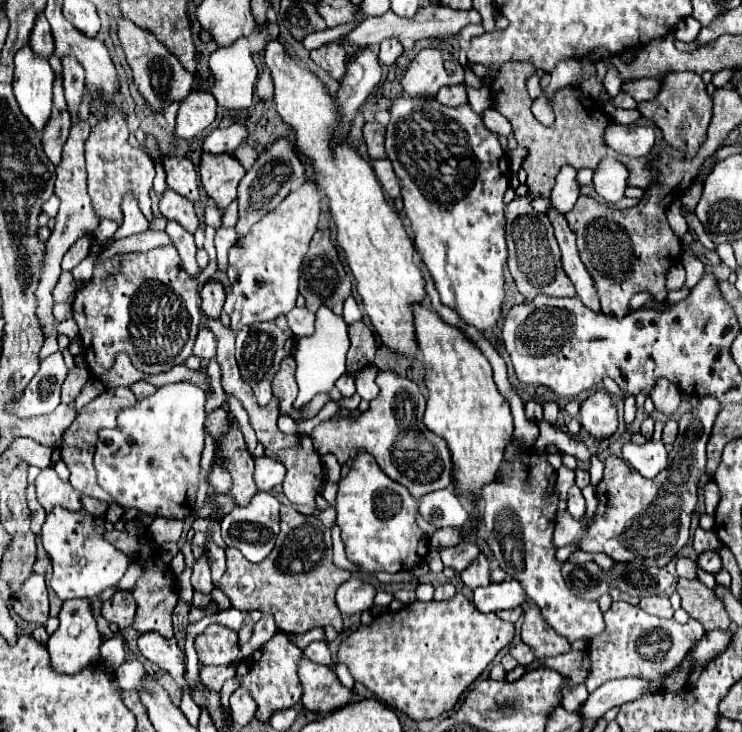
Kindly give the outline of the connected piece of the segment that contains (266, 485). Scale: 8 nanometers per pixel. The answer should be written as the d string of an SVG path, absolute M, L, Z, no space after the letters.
M256 458L256 470L254 470L254 480L258 490L272 490L274 486L284 482L284 466L280 462L276 462L274 458Z

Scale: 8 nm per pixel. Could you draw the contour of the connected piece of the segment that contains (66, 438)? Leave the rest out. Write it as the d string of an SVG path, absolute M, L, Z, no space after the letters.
M118 386L118 388L110 388L110 390L104 390L100 396L96 396L90 404L86 404L76 420L72 422L72 426L64 432L62 436L62 460L66 462L68 470L70 470L70 484L84 496L92 496L92 498L98 498L98 500L104 500L108 504L112 504L112 496L100 488L100 484L96 482L96 470L94 470L94 464L92 464L92 458L94 458L94 448L96 448L96 438L98 438L98 430L100 428L116 428L116 416L120 410L124 408L130 408L136 404L136 398L132 394L130 388L126 386Z

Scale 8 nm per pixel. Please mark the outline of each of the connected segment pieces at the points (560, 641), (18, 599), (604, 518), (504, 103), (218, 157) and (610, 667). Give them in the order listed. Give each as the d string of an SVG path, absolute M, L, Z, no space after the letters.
M532 602L524 606L522 640L530 648L534 648L534 654L538 660L542 660L546 656L566 654L572 648L564 636L556 634L556 630L552 630L552 626L548 626L548 622L544 622L540 608Z
M32 574L22 586L12 590L10 606L24 618L36 624L48 620L48 590L42 574Z
M698 398L696 406L680 416L680 430L668 454L668 466L652 480L640 476L622 458L608 456L604 478L596 486L598 506L592 522L574 520L568 511L556 518L554 546L576 544L584 552L604 552L614 562L642 562L666 566L688 542L690 516L698 502L698 480L706 472L706 442L712 432L720 402Z
M504 62L500 66L500 78L496 78L490 86L494 108L506 116L512 124L514 136L518 140L518 146L526 148L526 156L522 158L522 168L528 174L528 188L530 194L542 194L550 196L550 190L554 186L554 178L560 172L564 164L580 168L592 168L596 170L602 156L616 156L616 150L604 146L604 132L612 124L610 116L602 110L602 106L582 94L582 90L576 88L564 88L554 98L554 114L556 122L552 126L542 126L534 114L530 112L532 100L526 90L526 80L536 74L536 66L528 66L528 62Z
M202 152L198 172L204 190L218 208L226 208L236 198L238 184L246 174L244 166L238 162L236 156L208 152Z
M614 602L612 608L604 614L606 630L590 640L586 650L592 670L586 680L588 692L594 692L606 680L626 678L626 676L642 676L642 678L660 678L674 670L686 656L688 648L704 636L704 628L693 618L686 624L676 620L662 620L658 616L646 614L642 608L628 602Z

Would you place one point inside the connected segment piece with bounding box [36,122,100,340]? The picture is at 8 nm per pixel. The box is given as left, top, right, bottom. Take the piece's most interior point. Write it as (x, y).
(75, 219)

